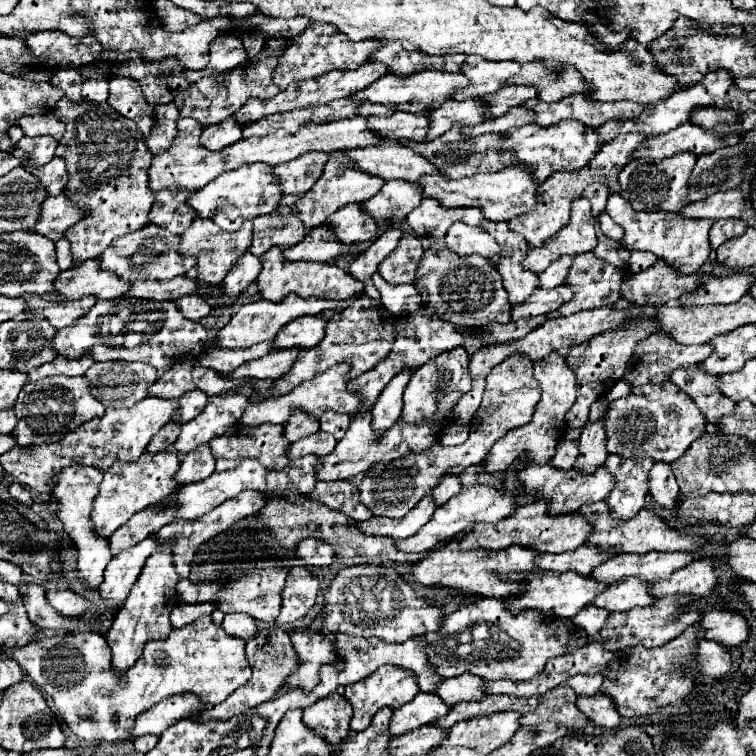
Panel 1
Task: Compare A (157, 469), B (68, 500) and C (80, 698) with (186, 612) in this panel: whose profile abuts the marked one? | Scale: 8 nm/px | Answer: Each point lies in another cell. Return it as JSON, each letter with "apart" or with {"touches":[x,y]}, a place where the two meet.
{"A":"apart","B":"apart","C":{"touches":[194,621]}}

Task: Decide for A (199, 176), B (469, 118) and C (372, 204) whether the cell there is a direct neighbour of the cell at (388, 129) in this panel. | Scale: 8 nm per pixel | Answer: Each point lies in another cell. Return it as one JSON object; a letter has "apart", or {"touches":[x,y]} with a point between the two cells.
{"A":{"touches":[372,132]},"B":{"touches":[429,127]},"C":"apart"}

